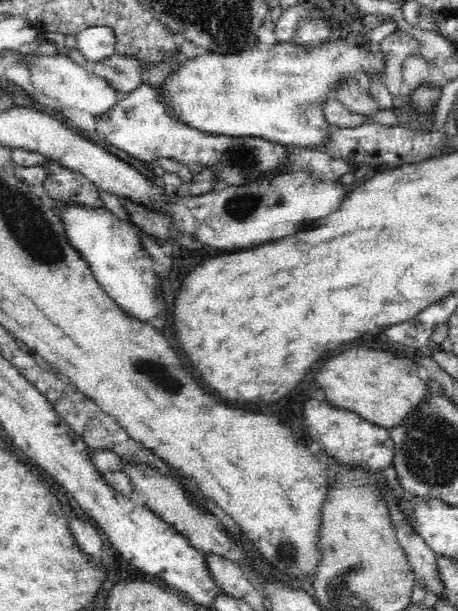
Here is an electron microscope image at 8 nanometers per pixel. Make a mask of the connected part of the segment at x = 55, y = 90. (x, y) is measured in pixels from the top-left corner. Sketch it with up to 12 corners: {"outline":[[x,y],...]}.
{"outline":[[66,53],[26,57],[34,94],[98,117],[123,96]]}

